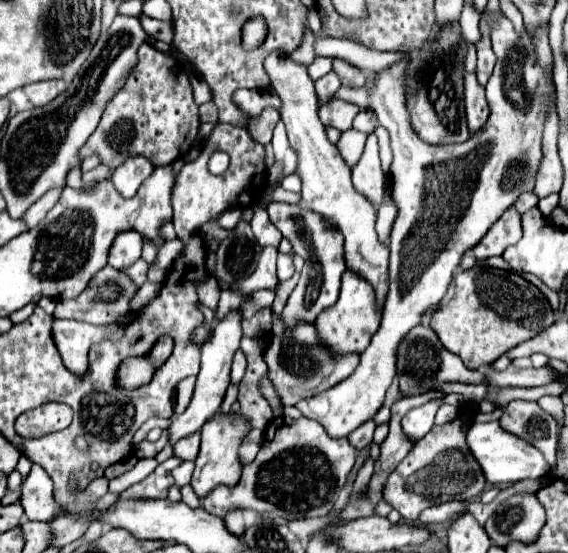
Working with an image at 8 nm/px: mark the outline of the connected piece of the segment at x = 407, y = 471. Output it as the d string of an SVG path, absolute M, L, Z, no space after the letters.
M474 403L462 405L458 417L446 425L434 425L430 433L420 439L404 461L392 471L384 487L384 499L396 509L404 521L416 521L418 515L434 505L446 501L472 501L486 487L486 477L476 465L466 443L468 425L474 417Z

